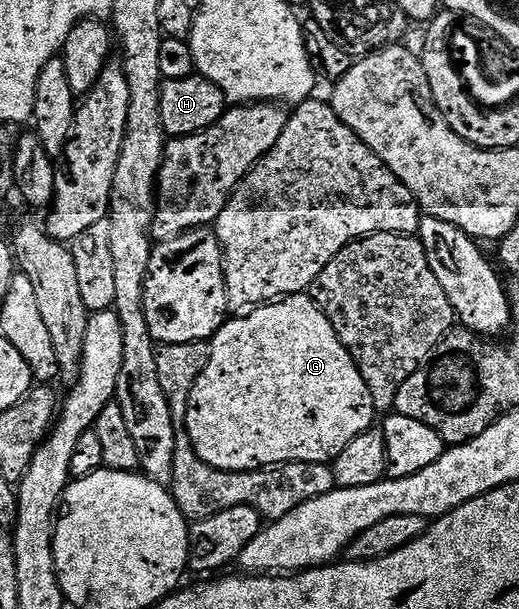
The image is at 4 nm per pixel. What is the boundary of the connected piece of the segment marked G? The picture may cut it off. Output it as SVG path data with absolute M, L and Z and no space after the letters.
M295 293L232 316L224 321L209 344L209 363L205 363L205 371L201 371L197 383L193 383L182 426L195 453L209 463L209 467L230 473L248 473L290 461L334 463L337 455L341 455L357 435L376 424L373 395L369 395L361 371L341 343L333 323L329 323L307 293Z

